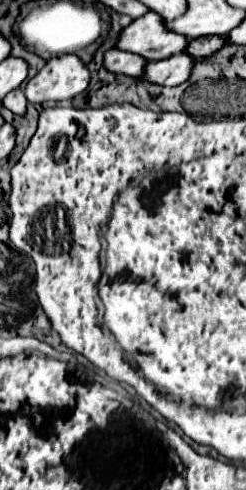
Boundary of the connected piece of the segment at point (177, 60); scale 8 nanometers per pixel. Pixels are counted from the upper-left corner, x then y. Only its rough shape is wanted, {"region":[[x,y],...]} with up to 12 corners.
{"region":[[171,55],[159,63],[147,61],[141,79],[175,87],[193,67],[189,55]]}

